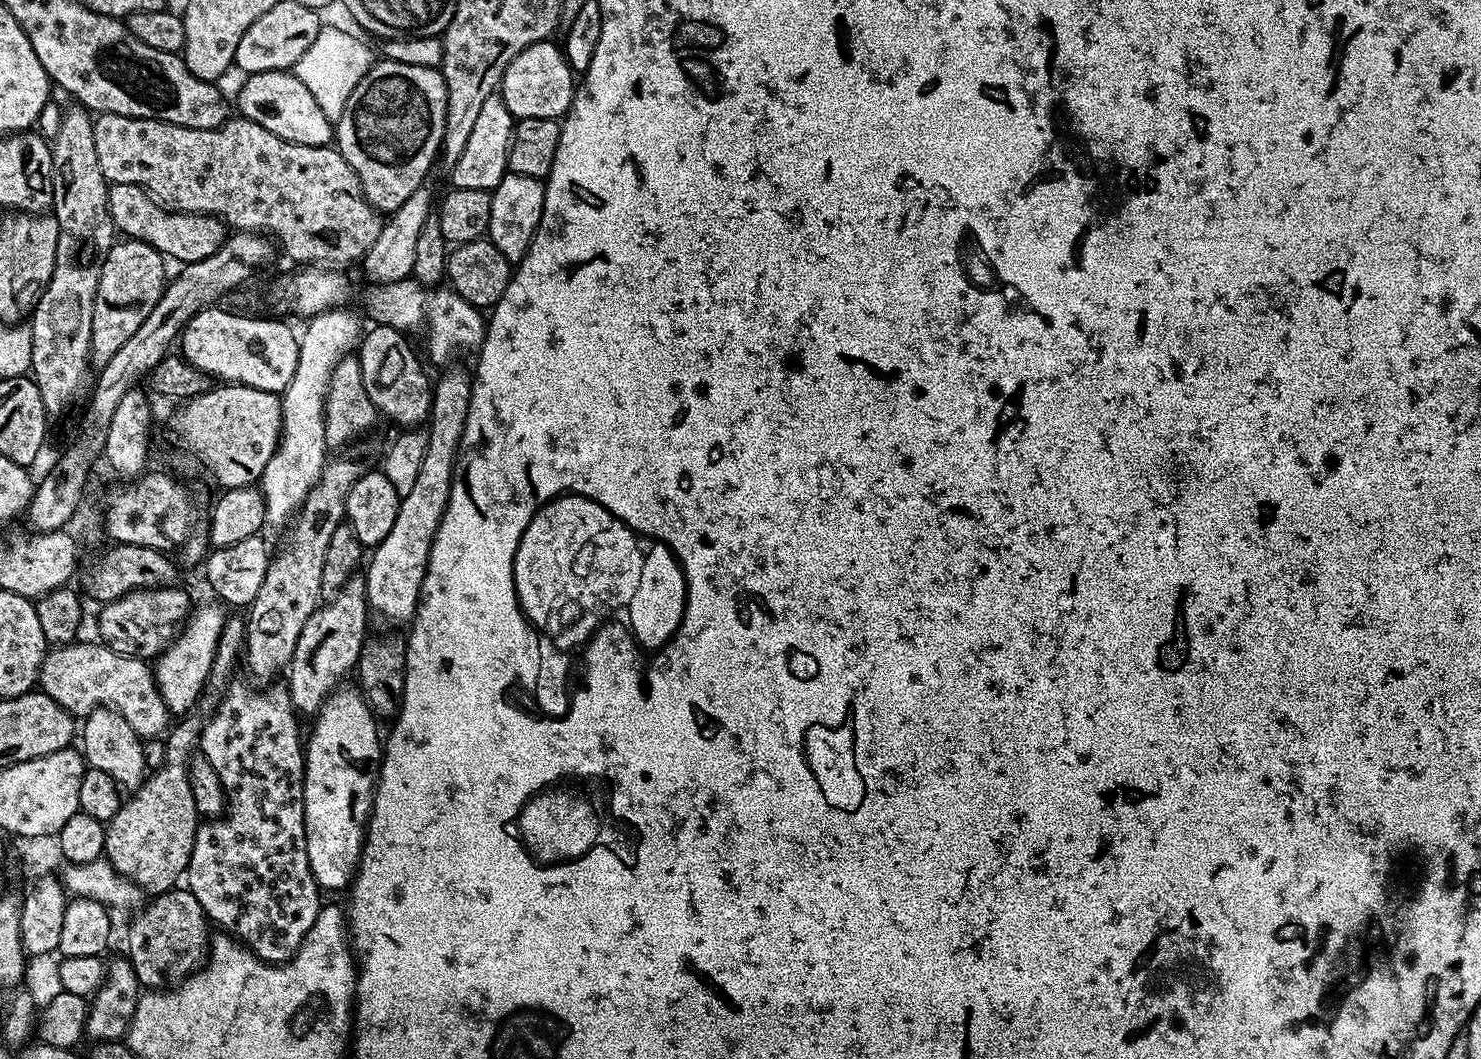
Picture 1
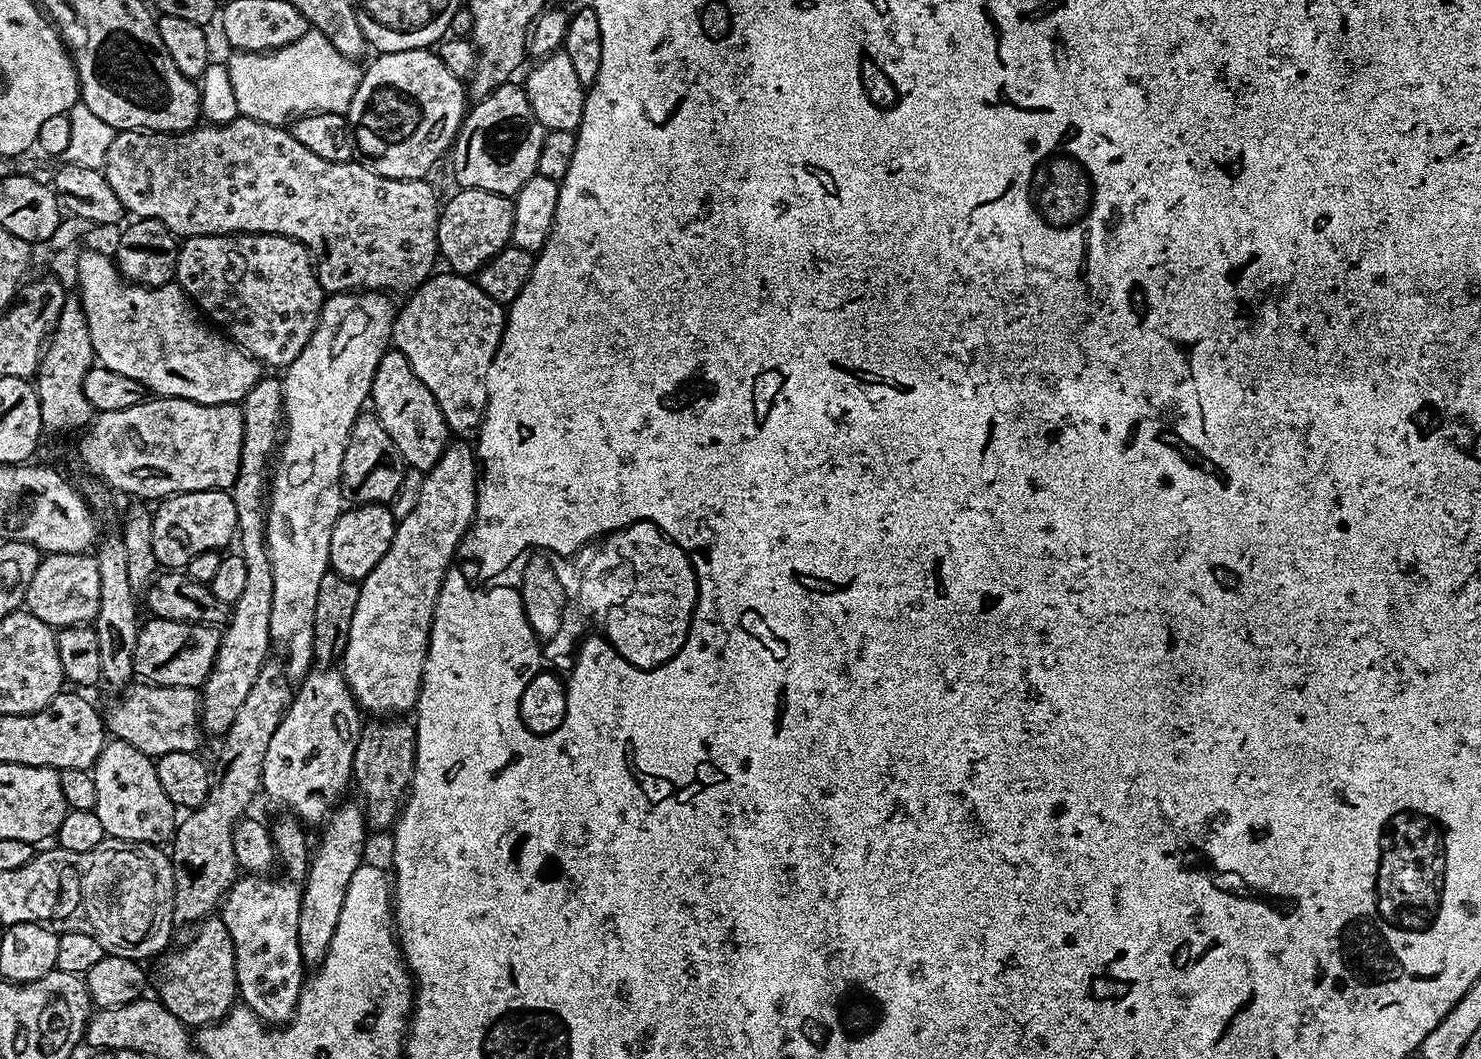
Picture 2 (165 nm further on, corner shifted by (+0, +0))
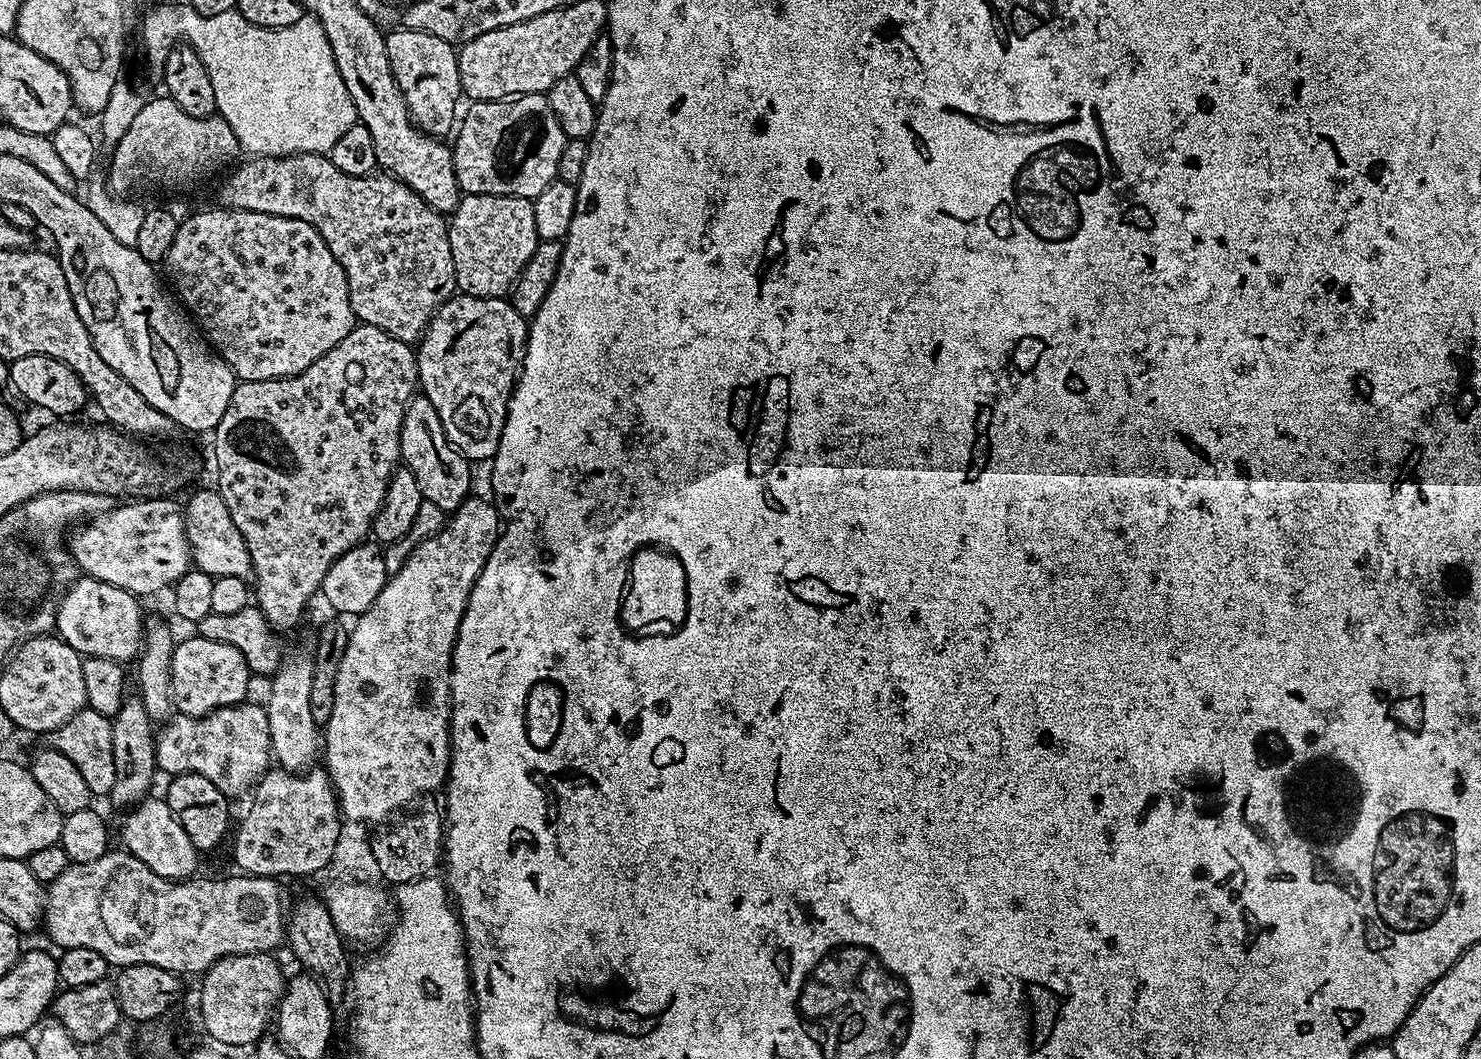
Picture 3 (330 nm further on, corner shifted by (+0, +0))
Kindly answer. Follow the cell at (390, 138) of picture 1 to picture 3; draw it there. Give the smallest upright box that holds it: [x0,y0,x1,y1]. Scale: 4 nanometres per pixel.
[386,30,462,138]

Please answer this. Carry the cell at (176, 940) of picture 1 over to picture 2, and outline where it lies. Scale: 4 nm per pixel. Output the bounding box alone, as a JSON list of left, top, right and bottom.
[156,914,237,1026]

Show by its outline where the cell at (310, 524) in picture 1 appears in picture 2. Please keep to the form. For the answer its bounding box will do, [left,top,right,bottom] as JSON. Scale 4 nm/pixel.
[170,658,294,926]

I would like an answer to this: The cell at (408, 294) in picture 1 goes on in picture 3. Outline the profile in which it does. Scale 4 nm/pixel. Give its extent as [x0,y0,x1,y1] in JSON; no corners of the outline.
[415,294,529,462]

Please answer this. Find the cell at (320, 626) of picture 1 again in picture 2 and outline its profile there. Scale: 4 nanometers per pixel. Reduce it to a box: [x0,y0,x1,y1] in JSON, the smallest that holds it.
[263,666,362,825]

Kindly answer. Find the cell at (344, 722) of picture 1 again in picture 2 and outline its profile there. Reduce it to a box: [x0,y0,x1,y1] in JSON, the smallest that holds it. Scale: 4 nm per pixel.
[298,803,366,966]

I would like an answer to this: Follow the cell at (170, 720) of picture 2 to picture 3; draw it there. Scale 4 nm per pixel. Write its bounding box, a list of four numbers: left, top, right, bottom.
[156,703,272,798]

